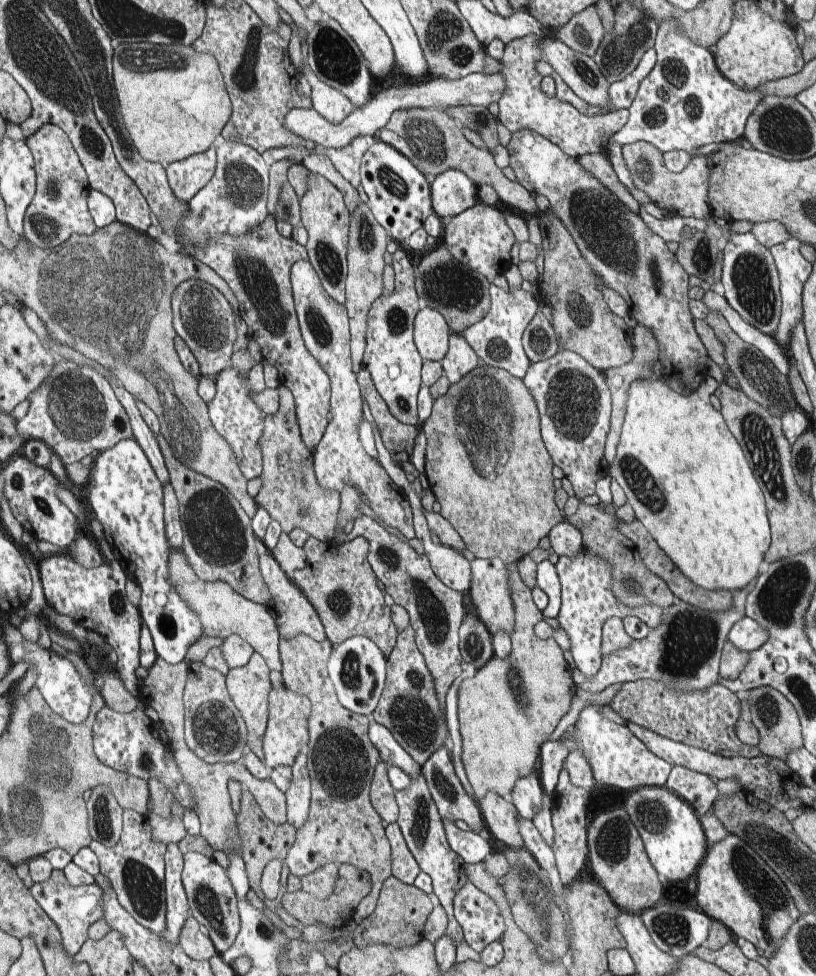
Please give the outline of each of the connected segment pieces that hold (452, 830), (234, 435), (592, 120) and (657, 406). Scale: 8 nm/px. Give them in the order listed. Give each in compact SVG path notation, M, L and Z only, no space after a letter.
M446 819L446 832L449 836L450 848L454 849L466 864L484 861L491 853L488 841L476 831L462 831L454 821Z
M230 364L226 370L216 376L216 394L209 402L210 420L213 420L214 428L229 440L237 452L238 462L245 477L256 479L264 470L264 454L261 452L261 436L265 430L265 418L267 414L257 405L255 393L266 389L264 384L264 372L262 364L255 364L247 373L239 371L238 367Z
M526 35L505 45L505 54L499 62L504 64L500 72L505 76L506 90L497 102L498 120L512 133L531 130L545 136L568 156L583 159L585 155L600 153L605 136L616 134L629 122L629 109L610 111L605 115L596 112L594 117L589 117L558 97L548 96L541 88L543 77L534 67L534 63L542 58L541 38L536 35Z
M648 375L646 378L635 380L628 389L628 396L625 404L625 417L622 423L621 435L617 444L616 456L614 462L609 466L608 474L612 479L616 479L624 490L627 502L632 506L635 512L635 518L642 521L645 527L653 535L654 540L660 545L660 548L677 564L683 573L695 585L708 590L729 590L730 592L740 591L748 586L754 576L760 570L760 564L767 554L770 544L770 527L768 518L766 518L766 503L762 489L754 476L746 460L742 446L730 432L728 422L720 411L714 410L710 404L710 394L715 392L719 385L712 376L707 376L705 383L702 383L696 390L688 396L684 396L673 390L668 385L668 380L672 378L658 378L656 375Z

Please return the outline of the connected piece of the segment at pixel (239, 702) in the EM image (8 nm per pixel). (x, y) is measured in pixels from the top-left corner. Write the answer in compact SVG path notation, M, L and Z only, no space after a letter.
M254 651L248 664L229 669L225 680L228 692L230 693L236 708L243 716L244 723L247 726L248 748L250 748L256 756L261 757L262 761L265 760L263 753L263 740L269 717L269 692L273 688L270 675L271 670L266 664L264 657Z

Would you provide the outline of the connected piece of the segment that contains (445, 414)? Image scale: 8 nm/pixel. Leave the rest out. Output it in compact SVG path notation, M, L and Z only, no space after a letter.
M480 365L474 371L464 375L458 382L450 385L448 392L439 396L433 402L433 409L430 416L420 426L427 438L425 454L425 474L429 482L429 488L433 491L434 496L441 506L441 515L453 524L453 527L461 533L462 540L466 543L466 548L478 559L490 559L491 557L500 557L505 564L516 562L530 550L534 550L540 542L540 538L549 536L548 532L552 531L559 523L570 523L568 517L562 518L558 506L554 504L554 476L552 476L553 457L548 456L546 446L542 436L540 436L540 424L538 424L538 410L536 402L530 394L525 381L514 378L507 370L491 367L490 365Z

